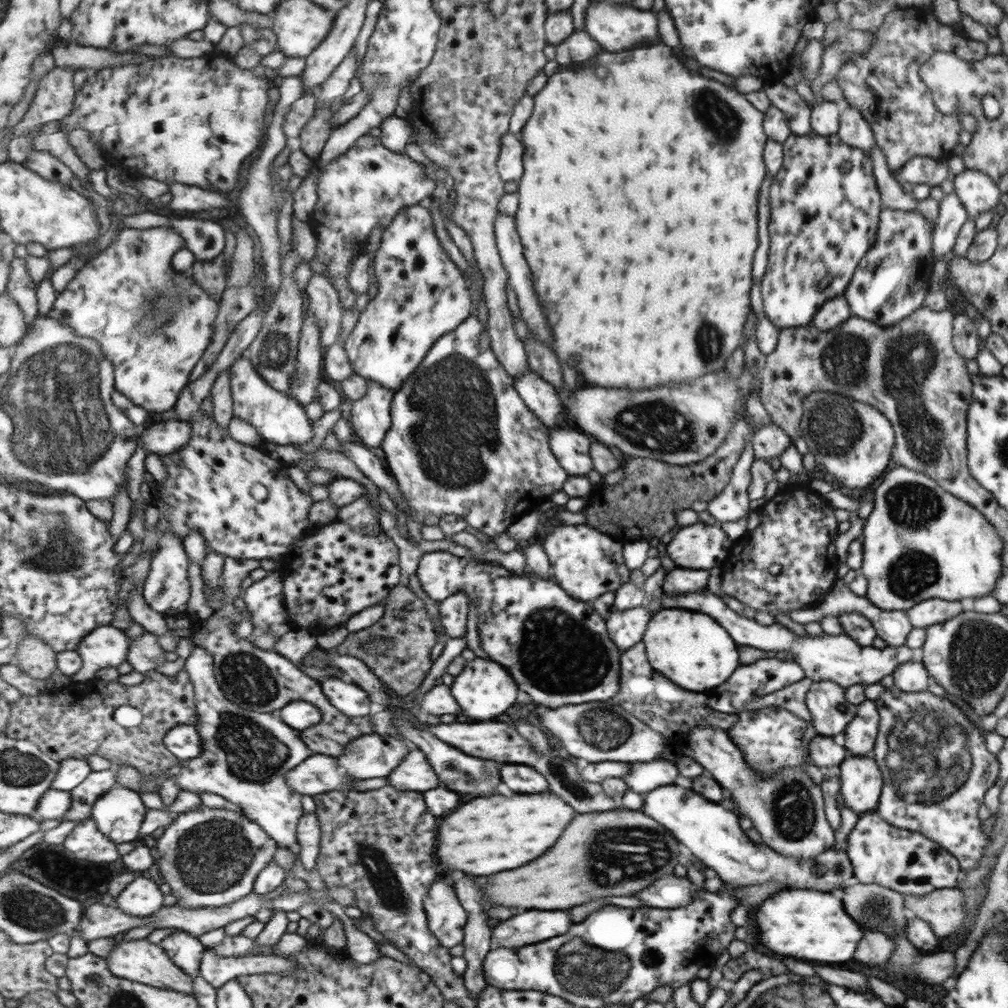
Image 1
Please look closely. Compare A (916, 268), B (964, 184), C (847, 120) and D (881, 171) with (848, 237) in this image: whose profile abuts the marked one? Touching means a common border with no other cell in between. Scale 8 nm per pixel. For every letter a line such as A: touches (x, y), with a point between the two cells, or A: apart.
A: touches (866, 251)
B: apart
C: touches (850, 144)
D: touches (875, 179)

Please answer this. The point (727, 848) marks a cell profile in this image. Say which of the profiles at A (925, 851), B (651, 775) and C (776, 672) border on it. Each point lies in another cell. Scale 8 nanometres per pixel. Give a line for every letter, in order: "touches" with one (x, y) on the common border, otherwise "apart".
A: touches (849, 863)
B: touches (656, 787)
C: apart

